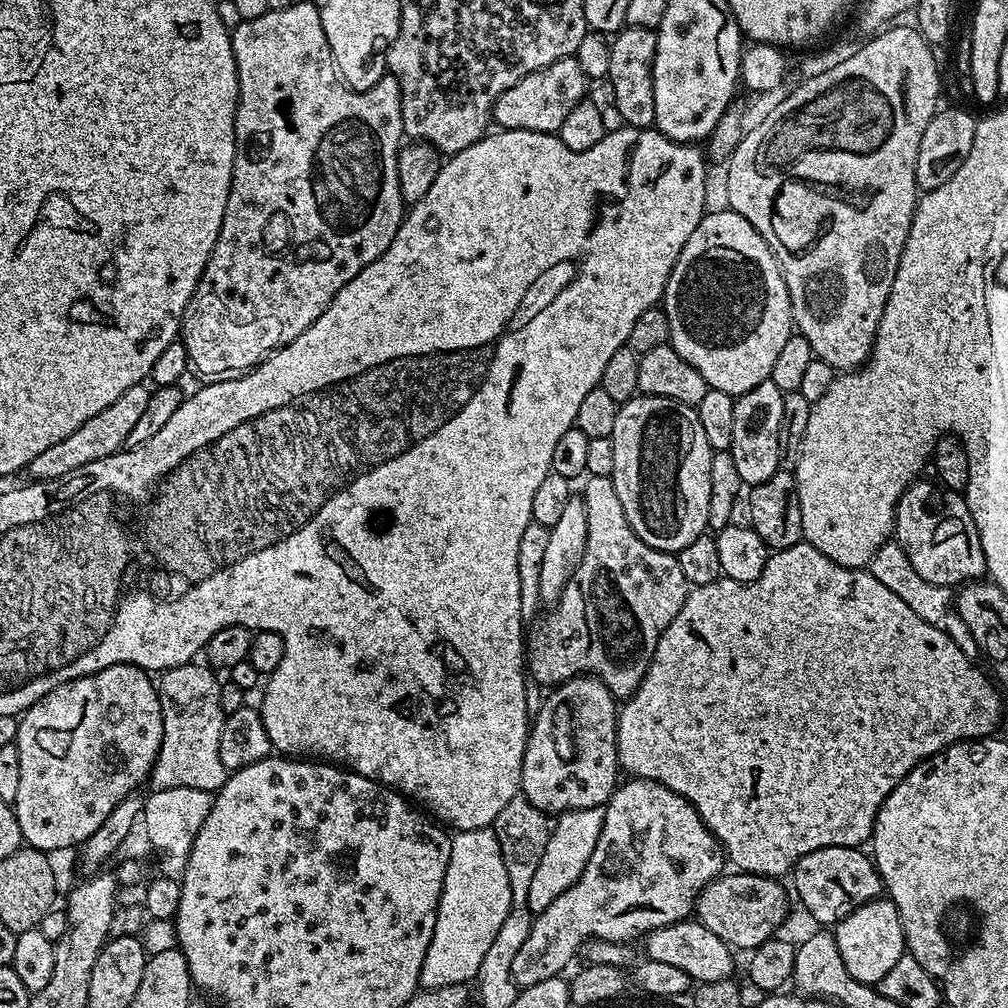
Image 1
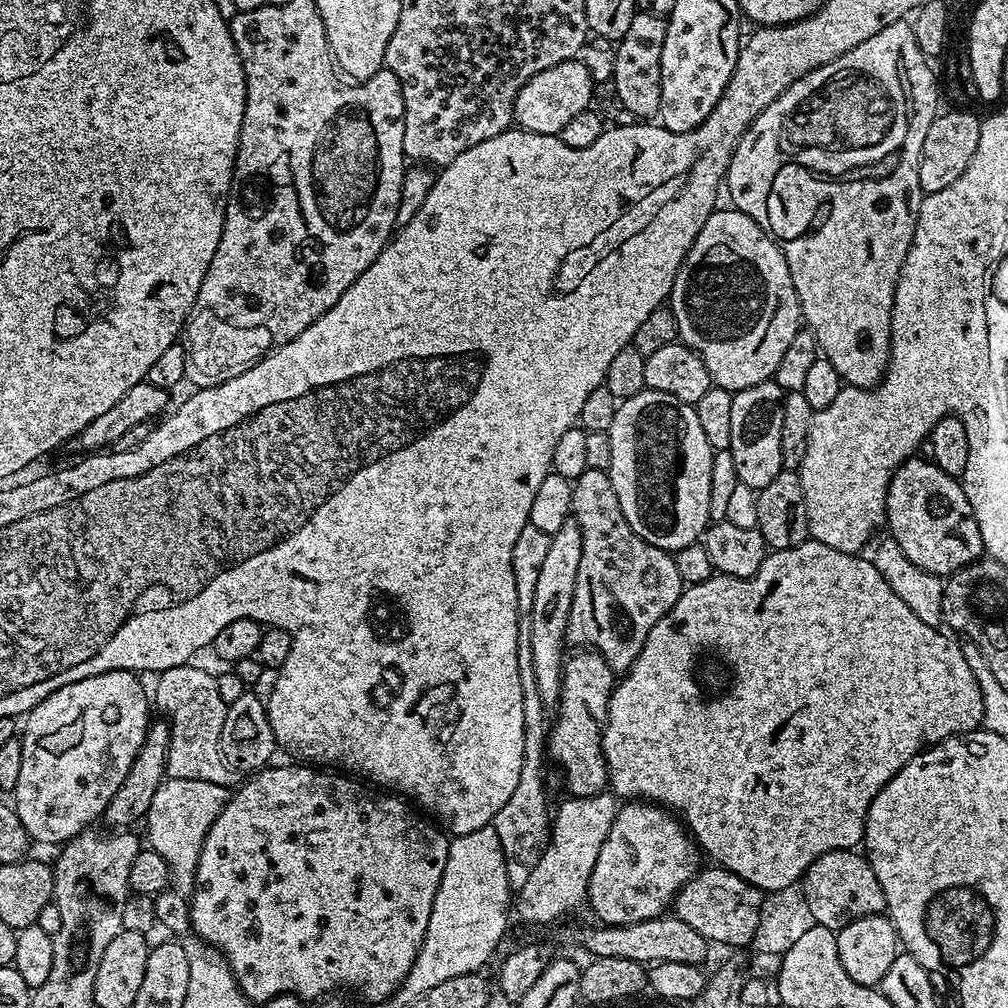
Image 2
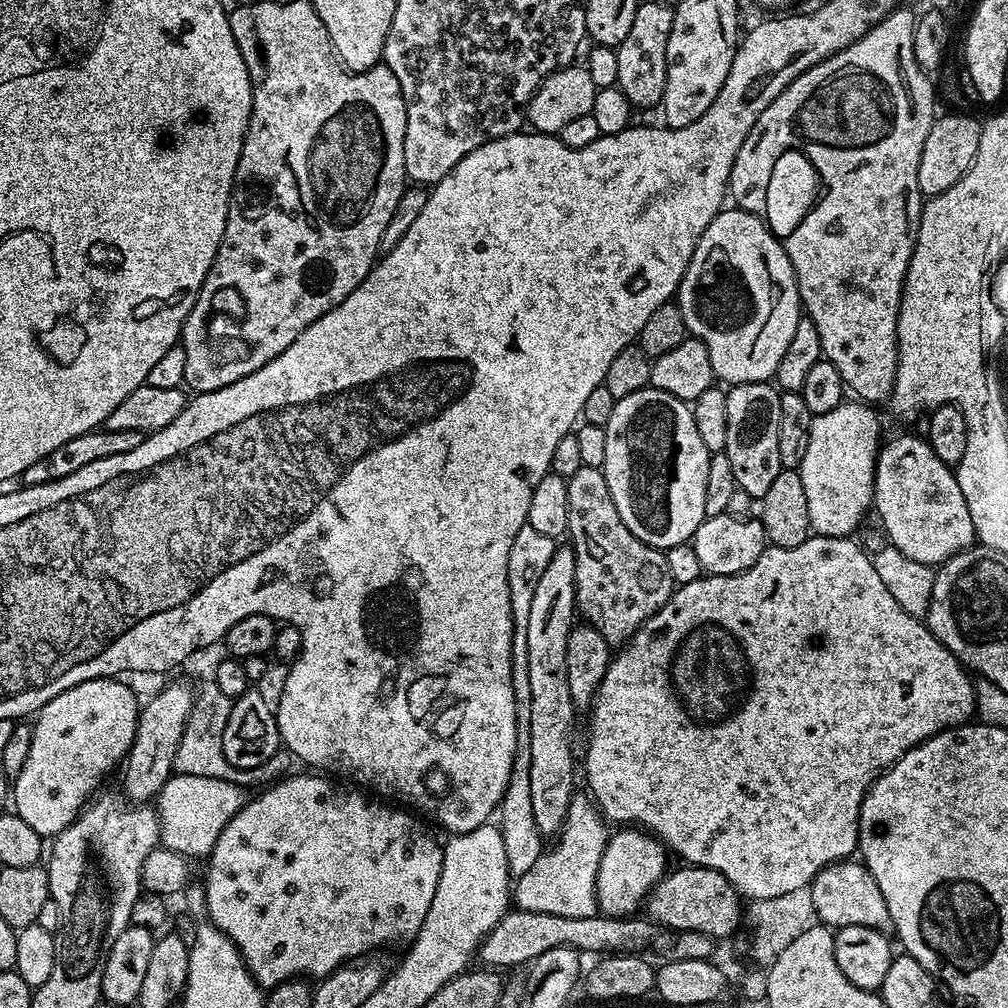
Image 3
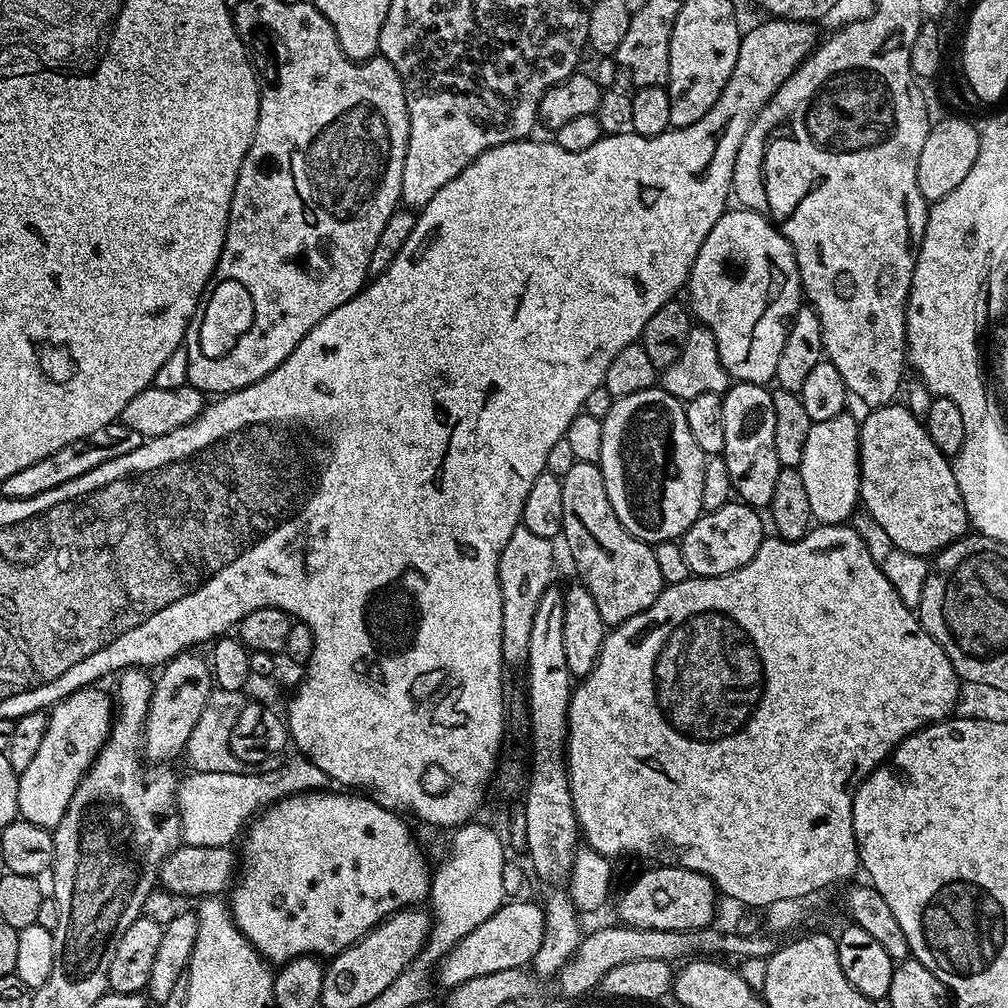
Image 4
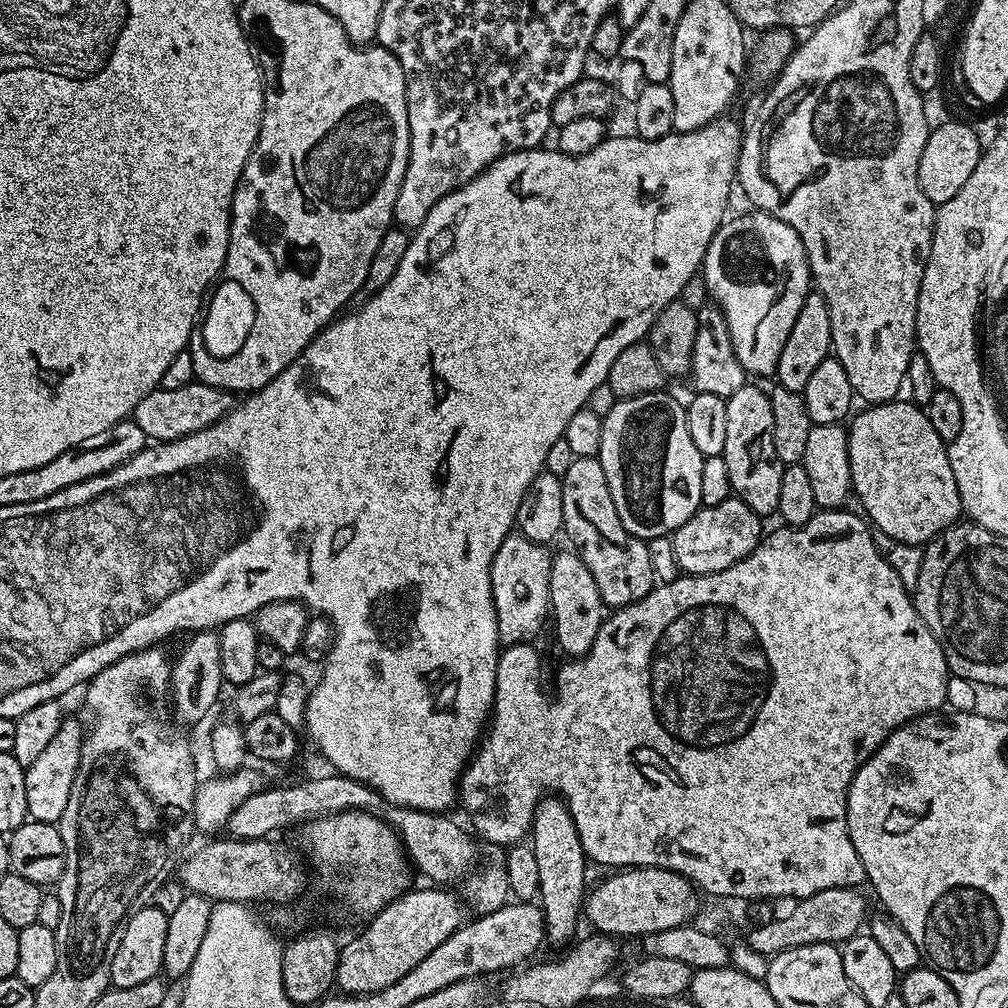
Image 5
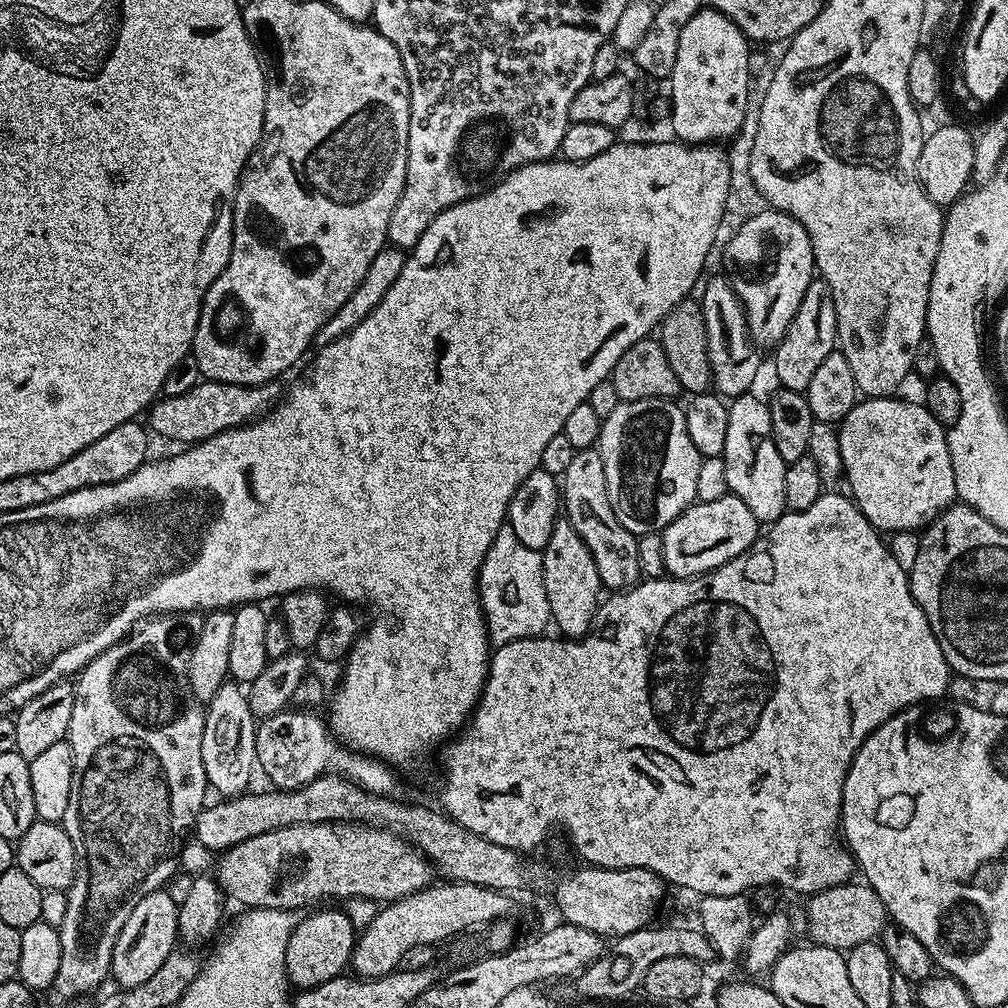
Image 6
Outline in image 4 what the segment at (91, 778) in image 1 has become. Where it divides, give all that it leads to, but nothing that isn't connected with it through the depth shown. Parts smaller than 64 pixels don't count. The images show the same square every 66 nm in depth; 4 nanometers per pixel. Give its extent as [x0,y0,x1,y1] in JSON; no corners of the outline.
[19,686,114,830]

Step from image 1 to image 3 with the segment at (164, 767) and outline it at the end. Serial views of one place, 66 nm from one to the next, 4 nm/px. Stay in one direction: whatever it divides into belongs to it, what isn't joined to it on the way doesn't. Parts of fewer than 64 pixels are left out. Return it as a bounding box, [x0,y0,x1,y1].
[173,680,294,788]

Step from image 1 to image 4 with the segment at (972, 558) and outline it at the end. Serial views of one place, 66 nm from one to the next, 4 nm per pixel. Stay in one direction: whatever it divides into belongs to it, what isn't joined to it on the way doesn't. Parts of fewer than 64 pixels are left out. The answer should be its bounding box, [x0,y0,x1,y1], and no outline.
[859,402,969,557]

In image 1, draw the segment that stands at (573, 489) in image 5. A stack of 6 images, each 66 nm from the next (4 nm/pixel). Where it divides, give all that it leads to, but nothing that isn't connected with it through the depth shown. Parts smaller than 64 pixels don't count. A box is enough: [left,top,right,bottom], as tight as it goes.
[526,476,690,698]

